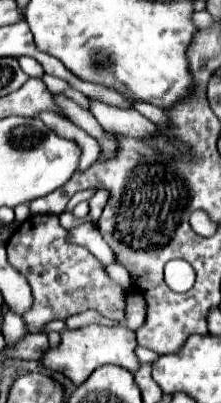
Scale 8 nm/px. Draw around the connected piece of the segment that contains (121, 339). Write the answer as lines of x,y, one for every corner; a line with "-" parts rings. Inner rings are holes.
87,325
81,329
65,329
61,331
61,341
57,347
49,347
43,357
39,359
41,365
49,371
59,371
67,379
71,379
75,385
81,385
97,367
111,363
125,367
127,371
135,373
139,369
139,361
135,357
135,333
125,329
123,325
119,327
99,327
99,325

